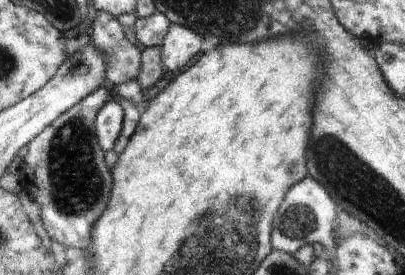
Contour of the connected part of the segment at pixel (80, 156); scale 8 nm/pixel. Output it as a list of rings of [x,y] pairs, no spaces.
[[[106,85],[68,108],[50,127],[32,139],[26,158],[20,159],[22,168],[17,171],[21,188],[38,204],[50,240],[60,242],[66,248],[89,248],[92,226],[106,210],[108,194],[111,194],[112,174],[100,150],[95,120],[112,95],[110,86]]]

